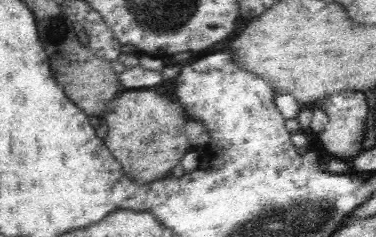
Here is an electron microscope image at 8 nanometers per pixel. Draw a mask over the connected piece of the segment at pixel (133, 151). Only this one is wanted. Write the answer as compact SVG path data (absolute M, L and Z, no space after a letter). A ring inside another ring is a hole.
M149 88L124 89L118 96L107 101L101 122L106 121L108 135L104 144L122 163L124 173L138 184L147 184L166 178L180 163L184 153L191 149L185 126L188 121L184 107L177 99L160 95Z

